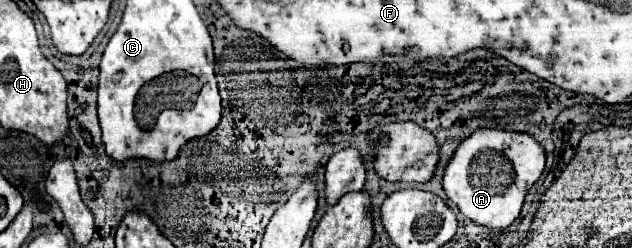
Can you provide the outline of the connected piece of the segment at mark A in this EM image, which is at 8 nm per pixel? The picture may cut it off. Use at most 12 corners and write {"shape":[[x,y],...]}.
{"shape":[[479,129],[443,175],[459,211],[509,227],[545,167],[527,133]]}

